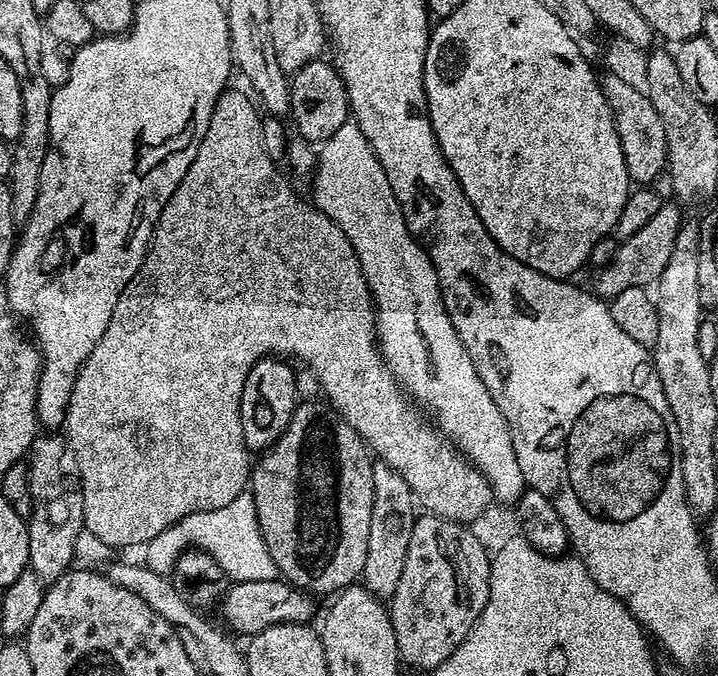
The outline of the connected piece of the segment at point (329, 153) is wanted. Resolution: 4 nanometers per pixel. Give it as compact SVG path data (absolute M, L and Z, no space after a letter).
M350 118L335 134L330 134L330 138L319 145L315 176L316 207L334 222L338 222L338 226L342 226L342 234L350 238L350 246L354 246L358 254L358 262L372 292L372 303L376 305L378 347L392 377L431 417L435 427L468 457L472 467L484 474L492 485L493 497L497 501L516 502L526 485L522 470L518 470L510 426L506 426L502 410L498 410L494 398L490 398L490 390L486 390L482 378L478 378L478 370L474 362L470 362L470 354L458 338L454 322L450 322L450 314L440 293L440 279L436 268L424 253L424 245L410 234L398 198L394 198L394 190L390 190L390 178L386 178L382 162L378 162L366 134L362 134L355 120Z

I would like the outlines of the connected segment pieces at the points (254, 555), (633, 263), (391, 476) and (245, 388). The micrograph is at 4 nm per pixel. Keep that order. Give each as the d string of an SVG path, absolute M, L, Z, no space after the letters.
M245 490L229 505L219 507L218 510L187 515L174 526L167 527L145 544L142 560L150 570L169 575L181 553L192 547L210 554L235 583L272 581L279 577L277 566L270 558L265 539L262 538L261 527L258 526L257 511L251 491Z
M676 202L661 203L654 218L642 226L633 236L625 236L616 245L616 254L599 269L596 281L590 285L591 291L601 298L613 298L622 290L631 287L647 289L660 279L662 270L666 270L666 262L670 262L670 250L674 250L674 242L678 238L678 230L682 227L680 220L681 205Z
M373 463L374 510L370 518L370 539L366 545L366 566L362 583L380 600L391 601L398 581L402 579L402 566L406 566L406 549L410 546L410 534L418 519L418 508L406 478L389 464Z
M273 355L259 360L246 374L246 382L242 386L240 399L240 417L242 418L242 438L246 442L249 453L263 454L282 438L286 426L290 426L290 418L294 414L298 397L296 394L297 373L292 372L293 365L287 359Z

